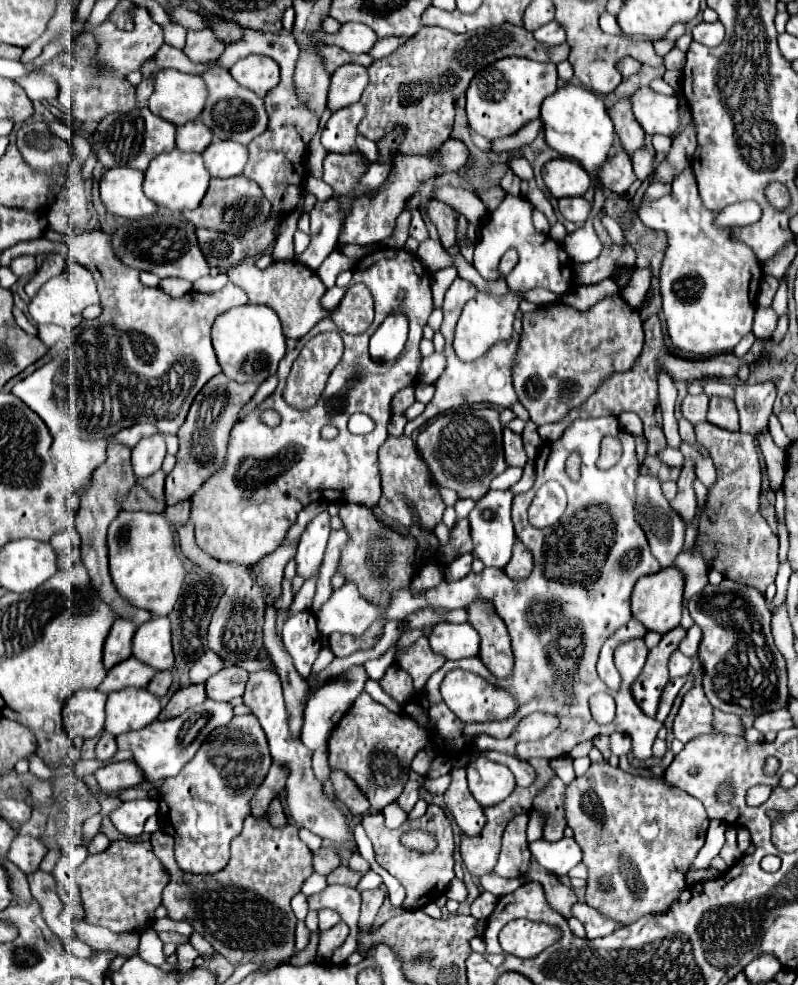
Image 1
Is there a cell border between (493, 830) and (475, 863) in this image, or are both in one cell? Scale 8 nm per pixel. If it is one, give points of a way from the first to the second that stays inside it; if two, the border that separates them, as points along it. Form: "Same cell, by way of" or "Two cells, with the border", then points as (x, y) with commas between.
Same cell, by way of (484, 847)

